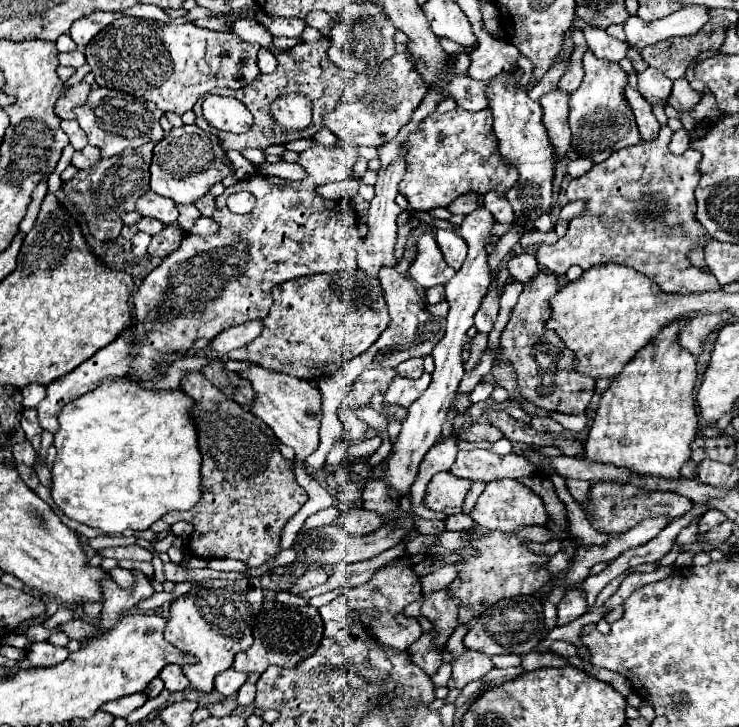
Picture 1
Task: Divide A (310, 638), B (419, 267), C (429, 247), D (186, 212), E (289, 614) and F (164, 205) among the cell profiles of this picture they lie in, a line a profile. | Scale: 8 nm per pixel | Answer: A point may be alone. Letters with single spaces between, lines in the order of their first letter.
A E
B C
D
F

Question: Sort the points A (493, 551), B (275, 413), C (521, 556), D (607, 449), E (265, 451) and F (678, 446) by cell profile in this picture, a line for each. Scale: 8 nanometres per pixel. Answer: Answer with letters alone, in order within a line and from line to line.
A C
B
D F
E

